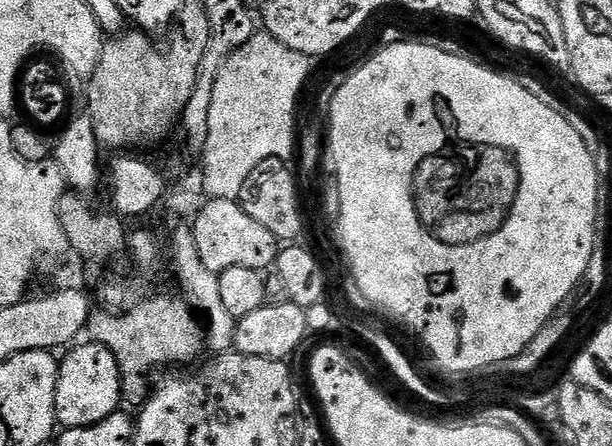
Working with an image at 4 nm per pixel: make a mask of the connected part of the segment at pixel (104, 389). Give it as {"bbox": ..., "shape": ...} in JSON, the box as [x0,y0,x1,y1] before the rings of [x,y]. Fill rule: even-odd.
{"bbox":[55,342,123,428],"shape":[[[78,342],[76,346],[69,349],[74,351],[66,350],[65,359],[63,355],[57,368],[55,417],[62,428],[86,427],[98,423],[117,411],[123,403],[121,373],[115,361],[115,353],[111,353],[111,349],[98,343],[84,342]]]}

